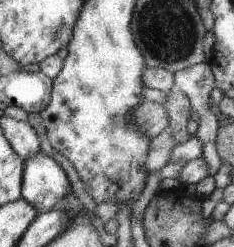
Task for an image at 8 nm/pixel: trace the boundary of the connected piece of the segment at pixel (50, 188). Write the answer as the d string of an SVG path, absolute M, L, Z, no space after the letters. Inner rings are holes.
M40 151L23 161L21 198L38 214L54 208L70 191L67 175L53 158Z

